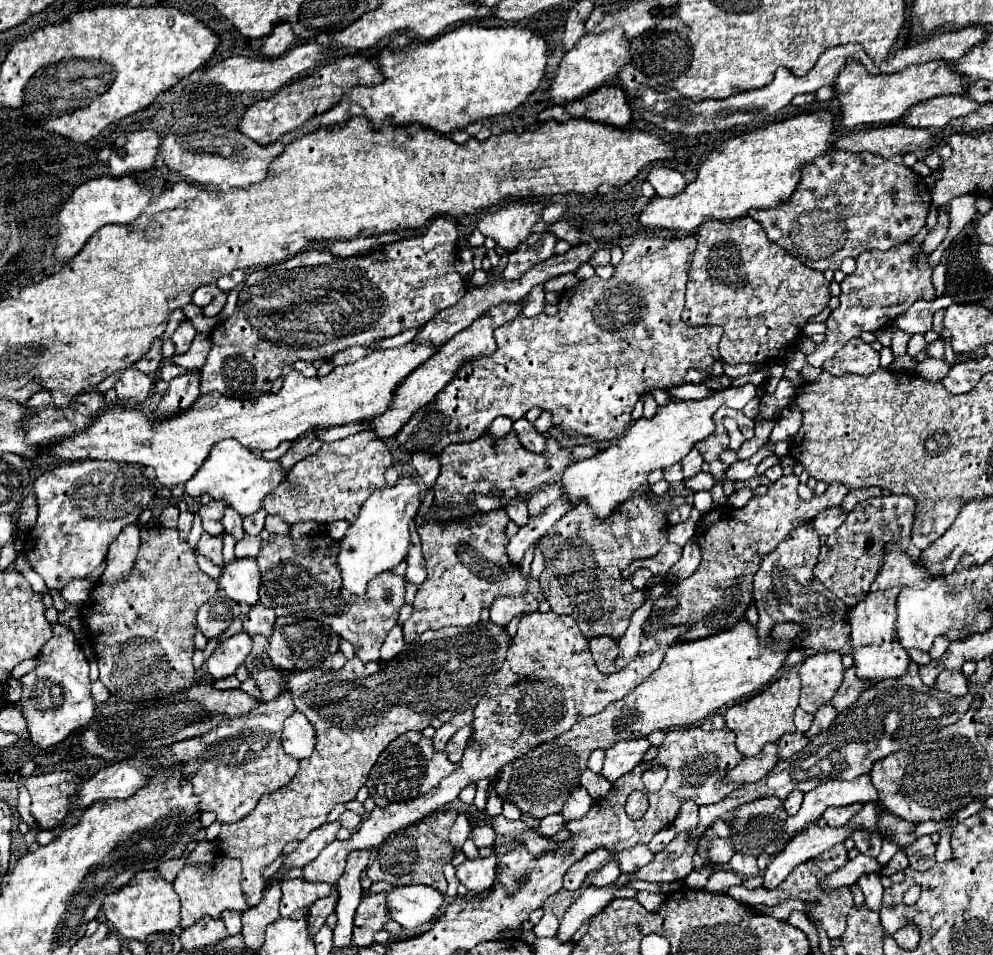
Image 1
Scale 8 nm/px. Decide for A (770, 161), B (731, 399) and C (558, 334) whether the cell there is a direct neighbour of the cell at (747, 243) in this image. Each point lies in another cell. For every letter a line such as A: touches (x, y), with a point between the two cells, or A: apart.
A: touches (720, 220)
B: apart
C: touches (684, 302)

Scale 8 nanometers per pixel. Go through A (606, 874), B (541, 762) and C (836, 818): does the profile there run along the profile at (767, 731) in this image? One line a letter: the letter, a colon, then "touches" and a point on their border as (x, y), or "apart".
A: apart
B: touches (748, 696)
C: apart

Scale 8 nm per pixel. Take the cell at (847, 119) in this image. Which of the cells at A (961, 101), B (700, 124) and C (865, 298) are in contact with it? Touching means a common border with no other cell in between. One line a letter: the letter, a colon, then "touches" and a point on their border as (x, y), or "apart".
A: touches (929, 99)
B: touches (845, 66)
C: apart

